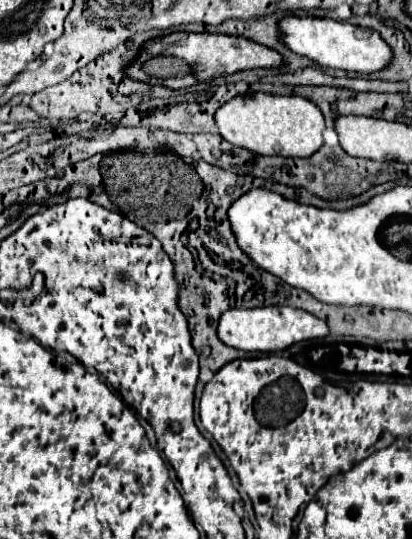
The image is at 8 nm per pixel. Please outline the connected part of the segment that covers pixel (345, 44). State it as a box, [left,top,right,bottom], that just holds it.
[281,16,391,74]

